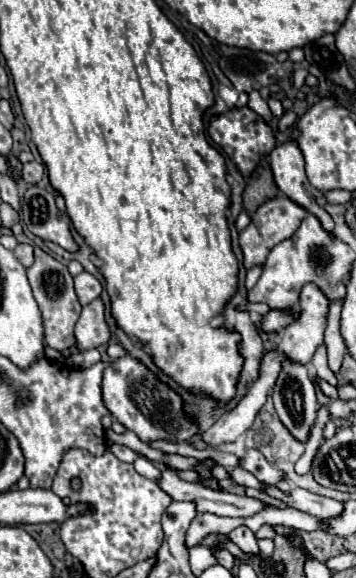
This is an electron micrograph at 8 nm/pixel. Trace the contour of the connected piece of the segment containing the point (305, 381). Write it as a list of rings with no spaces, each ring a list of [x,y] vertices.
[[[286,361],[272,389],[272,399],[276,413],[288,431],[296,439],[306,441],[318,411],[316,389],[306,373],[306,367]]]

